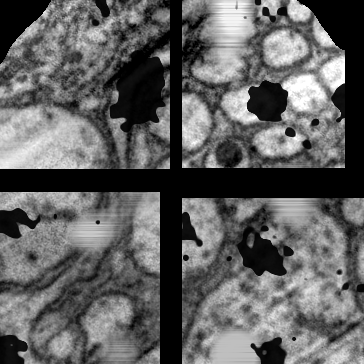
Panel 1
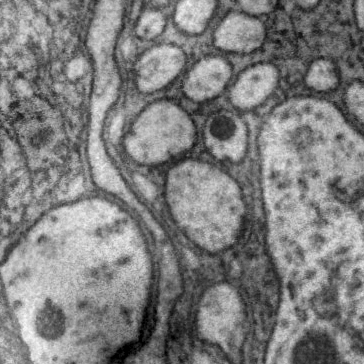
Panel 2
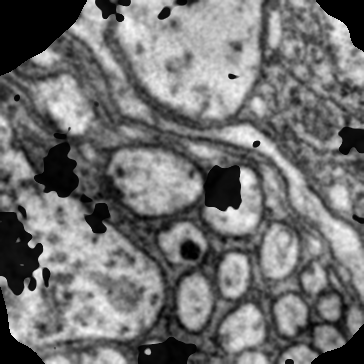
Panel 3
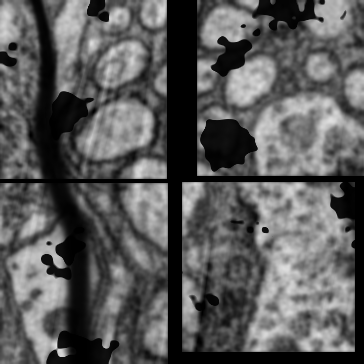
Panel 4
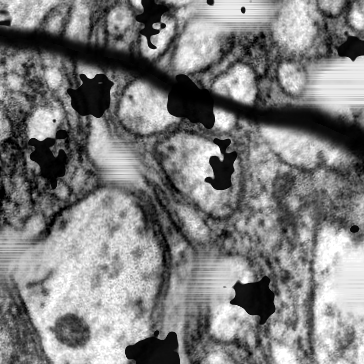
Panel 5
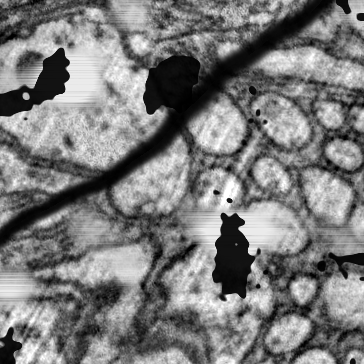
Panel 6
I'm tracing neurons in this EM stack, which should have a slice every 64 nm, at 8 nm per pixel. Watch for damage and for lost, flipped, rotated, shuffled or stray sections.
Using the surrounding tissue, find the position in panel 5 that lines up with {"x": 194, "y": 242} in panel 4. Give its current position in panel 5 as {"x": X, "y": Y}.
{"x": 243, "y": 217}

